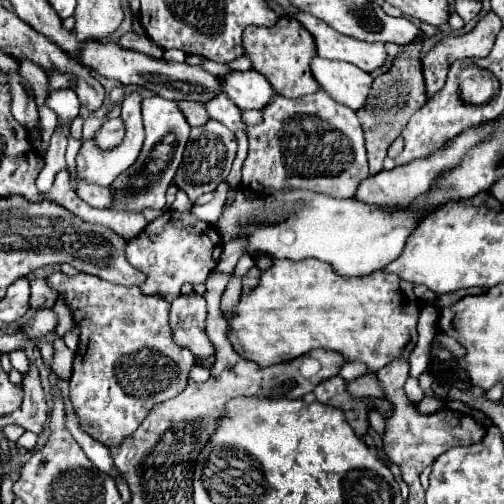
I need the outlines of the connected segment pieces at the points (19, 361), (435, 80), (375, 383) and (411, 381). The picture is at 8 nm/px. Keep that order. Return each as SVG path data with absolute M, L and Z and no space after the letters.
M11 351L11 353L9 353L9 359L11 359L11 365L13 365L19 373L25 375L25 371L29 371L29 359L27 359L27 355L25 355L23 351Z
M491 11L487 13L473 31L461 35L461 37L445 37L443 41L439 41L423 59L421 59L421 67L423 67L423 77L425 77L425 89L427 89L427 97L433 97L437 91L441 91L441 87L447 81L447 71L451 67L451 63L455 63L457 59L471 59L471 57L485 57L489 55L495 37L499 33L499 29L503 27L501 19Z
M369 373L365 377L359 377L355 381L347 381L347 387L349 387L349 393L351 395L357 395L357 397L377 397L377 399L385 399L383 387L381 387L379 379L373 373Z
M409 377L405 383L405 393L413 403L419 403L423 399L423 391L419 387L419 379L417 377Z

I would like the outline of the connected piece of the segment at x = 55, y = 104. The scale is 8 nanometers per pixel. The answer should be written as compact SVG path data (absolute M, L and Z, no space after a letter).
M57 91L49 97L47 107L51 107L57 113L59 121L71 121L79 115L79 99L73 91Z

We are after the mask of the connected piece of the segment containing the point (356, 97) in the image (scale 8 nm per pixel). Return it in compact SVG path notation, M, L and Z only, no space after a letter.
M315 57L311 61L311 71L323 91L327 91L337 103L359 111L365 105L373 77L365 71L357 71L351 63L337 63L329 59Z

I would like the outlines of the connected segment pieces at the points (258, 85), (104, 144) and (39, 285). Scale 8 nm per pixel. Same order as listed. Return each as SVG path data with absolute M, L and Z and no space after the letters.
M233 71L231 75L225 75L225 95L241 109L261 109L265 103L271 103L275 89L271 83L257 73L251 71Z
M119 117L107 119L103 123L103 127L95 133L95 143L97 143L97 147L101 147L101 151L107 151L107 149L117 147L123 141L123 135L125 135L123 121Z
M33 279L31 281L31 309L41 309L41 307L53 307L57 301L57 291L45 283L45 279Z

